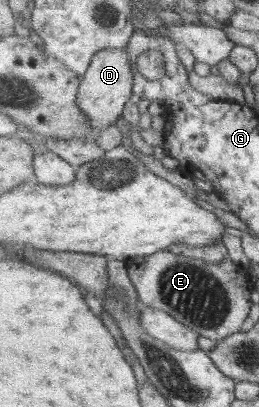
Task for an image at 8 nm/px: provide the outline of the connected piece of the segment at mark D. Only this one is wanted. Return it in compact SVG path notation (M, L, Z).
M126 47L123 49L106 49L95 54L87 73L81 78L77 104L85 112L85 116L91 122L91 128L102 131L107 126L115 125L119 116L123 114L123 108L134 95L133 90L133 61L129 60Z

